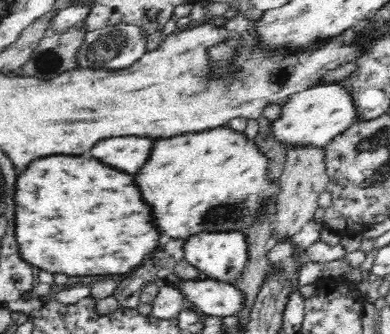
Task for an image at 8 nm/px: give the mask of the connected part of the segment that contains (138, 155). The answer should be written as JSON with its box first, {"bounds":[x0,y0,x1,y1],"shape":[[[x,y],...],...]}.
{"bounds":[91,135,155,173],"shape":[[[135,135],[111,137],[99,141],[91,149],[91,155],[107,165],[137,173],[151,157],[153,145],[155,145],[153,137],[135,137]]]}

